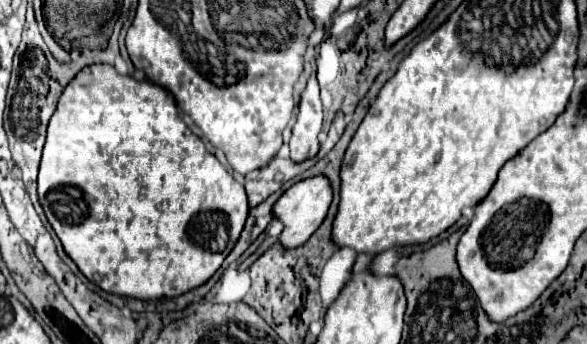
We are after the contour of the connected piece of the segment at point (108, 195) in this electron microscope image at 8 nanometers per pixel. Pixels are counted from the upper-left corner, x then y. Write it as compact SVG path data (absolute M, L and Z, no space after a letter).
M89 65L89 67L81 69L73 77L73 81L65 87L65 91L59 99L59 105L47 127L47 143L43 149L43 159L41 159L41 169L39 169L39 201L41 201L41 207L47 215L53 231L61 239L65 253L73 259L73 263L91 283L95 283L97 287L101 287L107 293L133 297L133 299L141 299L141 301L171 299L171 297L165 297L163 293L173 291L173 289L179 289L177 293L181 293L181 291L187 293L187 291L207 283L215 275L215 271L221 267L225 257L231 253L231 249L235 247L235 243L243 231L247 213L249 213L247 195L245 195L243 185L237 183L233 179L233 175L229 175L227 169L217 161L217 157L205 149L203 139L193 135L187 129L187 125L177 117L177 105L175 105L173 95L151 81L137 81L133 77L119 75L111 65Z

